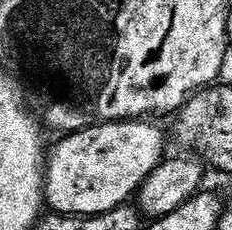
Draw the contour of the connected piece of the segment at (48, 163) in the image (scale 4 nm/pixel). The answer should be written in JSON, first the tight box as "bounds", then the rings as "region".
{"bounds":[43,118,167,214],"region":[[[123,118],[119,122],[98,122],[95,126],[84,126],[81,130],[75,130],[66,133],[53,146],[53,151],[48,151],[47,157],[43,162],[43,198],[47,203],[50,211],[58,214],[102,214],[108,210],[113,210],[116,206],[128,203],[131,195],[136,191],[137,187],[141,185],[141,182],[149,175],[155,167],[157,167],[163,155],[166,153],[165,150],[165,138],[167,142],[167,134],[160,130],[156,126],[156,121],[153,120],[138,120],[135,118]]]}

